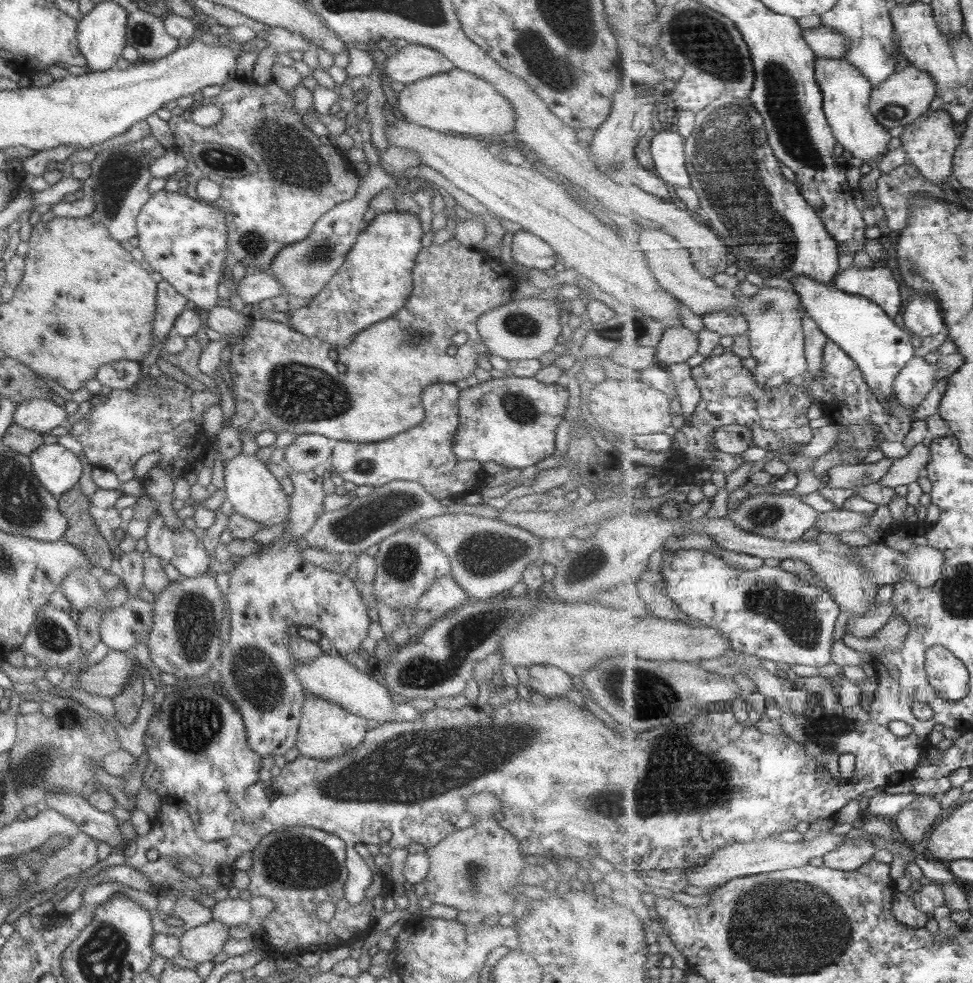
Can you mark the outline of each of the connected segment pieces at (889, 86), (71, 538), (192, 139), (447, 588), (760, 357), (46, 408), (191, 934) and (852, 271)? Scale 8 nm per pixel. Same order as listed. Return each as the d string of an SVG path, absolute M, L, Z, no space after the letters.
M909 64L901 71L894 72L884 83L873 88L870 108L873 116L876 116L885 128L907 127L930 110L936 92L936 80L933 80L931 73Z
M69 489L57 498L59 512L66 518L67 528L63 540L82 552L90 566L104 572L113 558L109 550L109 539L101 537L98 527L89 517L89 498L79 489Z
M237 76L220 85L219 94L203 98L203 103L215 105L221 110L222 115L219 122L207 128L195 126L189 118L193 108L189 107L179 116L171 115L166 122L174 140L172 149L188 160L184 176L187 186L185 186L184 192L192 199L198 198L195 194L195 184L203 176L203 172L195 166L195 163L189 162L192 144L207 141L217 145L225 145L236 151L241 151L250 159L255 160L259 170L249 176L228 179L216 174L205 175L210 177L210 180L214 181L220 189L219 197L209 203L213 208L217 208L225 218L225 226L227 226L226 253L231 254L243 267L255 268L260 271L269 267L281 249L304 240L307 234L311 233L313 224L324 213L327 214L336 204L346 203L354 197L359 176L353 170L351 163L334 146L331 146L328 136L313 135L309 131L307 124L303 123L296 115L292 95L285 93L274 82L270 81L264 85L248 84Z
M447 574L432 581L416 602L416 610L431 610L437 616L443 616L468 601L465 591Z
M769 287L760 290L753 296L753 300L747 300L742 310L750 326L750 354L758 363L753 374L764 387L788 383L791 378L803 376L808 370L807 336L802 321L802 310L804 307L796 291Z
M32 398L15 405L12 423L41 435L51 428L64 425L65 418L67 414L63 407L57 406L51 400Z
M210 920L184 931L178 938L180 954L183 958L203 964L221 952L229 938L229 927Z
M874 262L872 268L852 266L843 270L837 275L834 285L839 290L863 296L881 306L891 318L897 318L901 314L901 286L895 280L893 272L882 263Z

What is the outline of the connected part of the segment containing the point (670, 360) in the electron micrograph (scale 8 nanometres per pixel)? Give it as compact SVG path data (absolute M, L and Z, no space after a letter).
M681 323L679 326L667 327L661 342L656 347L658 364L670 368L673 364L683 364L699 353L698 333L689 330Z

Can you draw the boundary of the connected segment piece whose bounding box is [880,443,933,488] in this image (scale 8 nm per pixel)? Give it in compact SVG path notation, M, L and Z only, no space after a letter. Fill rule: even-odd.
M918 444L910 450L908 455L896 459L880 483L895 488L895 486L907 486L911 482L917 482L921 470L926 468L932 458L930 445Z

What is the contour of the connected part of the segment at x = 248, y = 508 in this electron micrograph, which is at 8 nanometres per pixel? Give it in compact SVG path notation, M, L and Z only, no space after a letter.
M238 453L225 464L223 462L222 490L225 492L224 500L231 506L235 513L247 520L256 522L261 529L268 529L273 524L281 524L288 517L289 498L285 496L278 480L272 472L261 463L255 455Z

